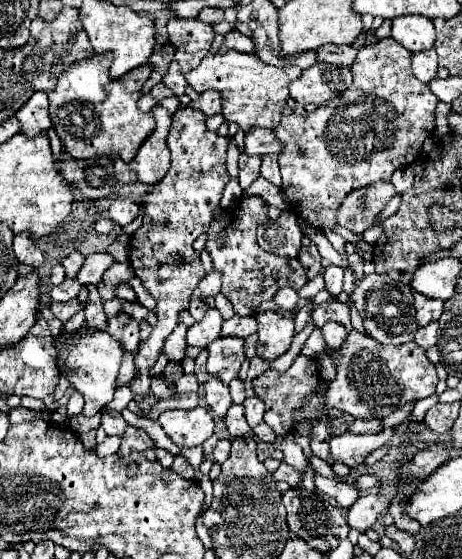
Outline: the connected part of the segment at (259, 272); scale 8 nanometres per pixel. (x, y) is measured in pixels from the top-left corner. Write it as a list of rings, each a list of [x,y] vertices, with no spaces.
[[[261,195],[241,197],[235,205],[221,211],[219,219],[211,221],[207,231],[205,251],[213,259],[213,269],[221,271],[223,285],[221,293],[233,303],[237,315],[253,315],[259,305],[273,301],[277,291],[283,287],[301,289],[307,283],[305,269],[293,257],[279,257],[259,247],[257,243],[257,227],[267,217],[267,205]]]

